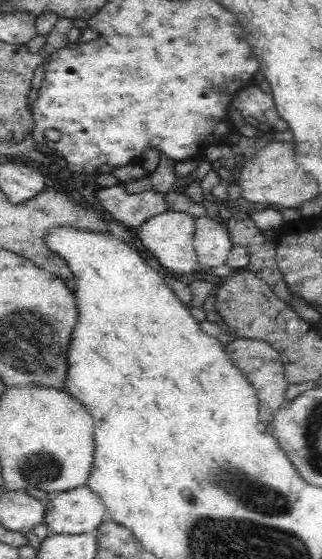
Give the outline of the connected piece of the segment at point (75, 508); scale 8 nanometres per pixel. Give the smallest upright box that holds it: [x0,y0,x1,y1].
[43,485,107,534]

